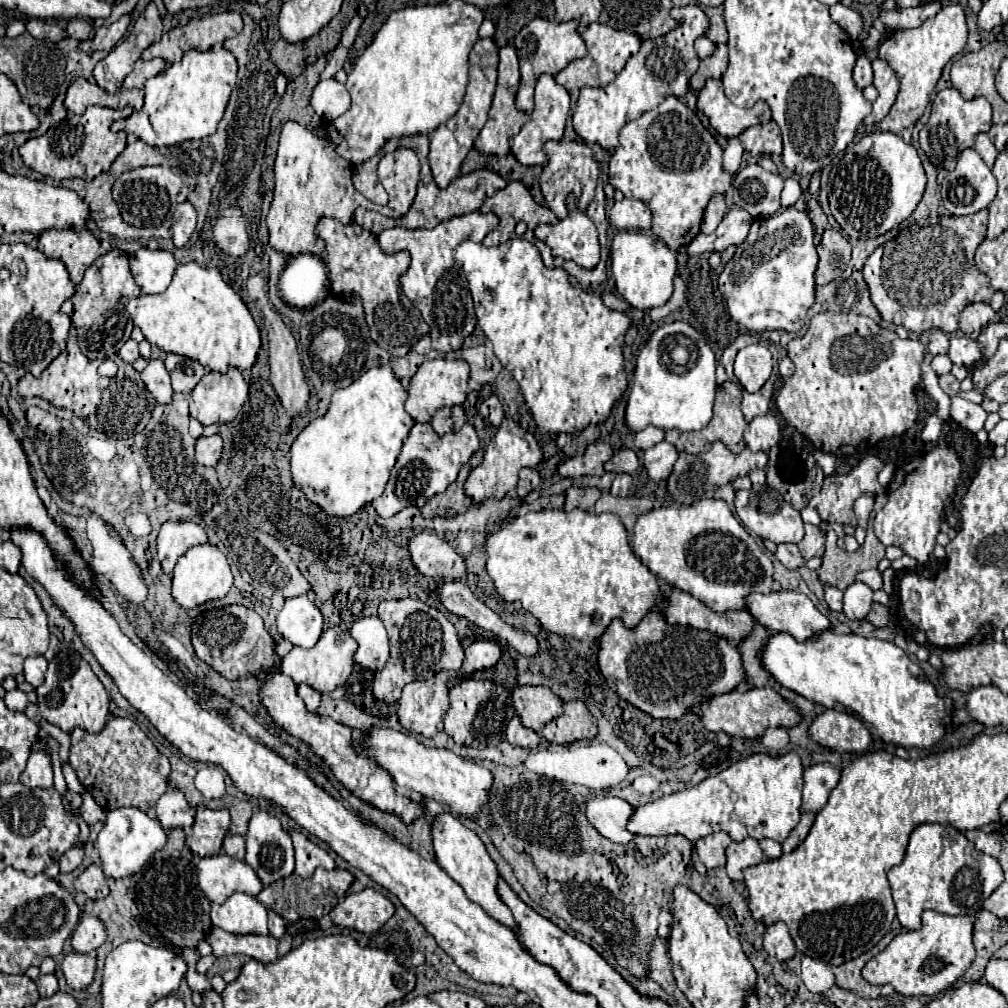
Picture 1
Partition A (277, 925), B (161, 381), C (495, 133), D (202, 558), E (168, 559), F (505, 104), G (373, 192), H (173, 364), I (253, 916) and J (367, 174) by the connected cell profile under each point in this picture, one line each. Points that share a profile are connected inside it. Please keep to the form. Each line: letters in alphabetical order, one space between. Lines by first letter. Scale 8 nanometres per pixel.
A
B
C F
D
E
G J
H
I

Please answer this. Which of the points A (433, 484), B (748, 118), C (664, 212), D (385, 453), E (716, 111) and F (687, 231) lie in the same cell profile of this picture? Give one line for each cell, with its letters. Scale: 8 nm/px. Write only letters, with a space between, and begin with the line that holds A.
A
B E
C F
D

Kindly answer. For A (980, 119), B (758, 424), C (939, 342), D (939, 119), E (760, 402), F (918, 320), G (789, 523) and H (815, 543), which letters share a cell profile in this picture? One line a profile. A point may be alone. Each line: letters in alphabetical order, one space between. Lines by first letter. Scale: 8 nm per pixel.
A D
B
C
E
F
G
H

